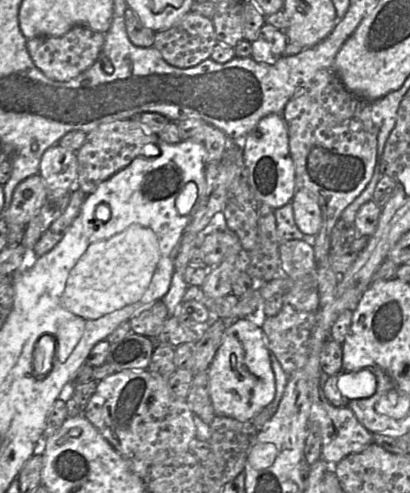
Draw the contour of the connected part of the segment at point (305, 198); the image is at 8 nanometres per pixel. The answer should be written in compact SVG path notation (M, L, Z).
M297 189L291 204L299 230L317 236L322 227L322 211L315 195L307 189Z

